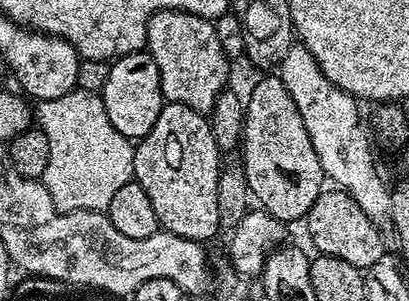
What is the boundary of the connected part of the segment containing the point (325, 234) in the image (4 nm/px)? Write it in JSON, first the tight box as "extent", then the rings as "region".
{"extent":[305,187,387,271],"region":[[[330,187],[323,191],[306,213],[305,225],[310,232],[310,241],[319,254],[344,259],[361,271],[387,256],[381,228],[372,219],[368,219],[364,211],[360,211],[360,203],[356,203],[356,199],[352,199],[352,195],[345,189]]]}

